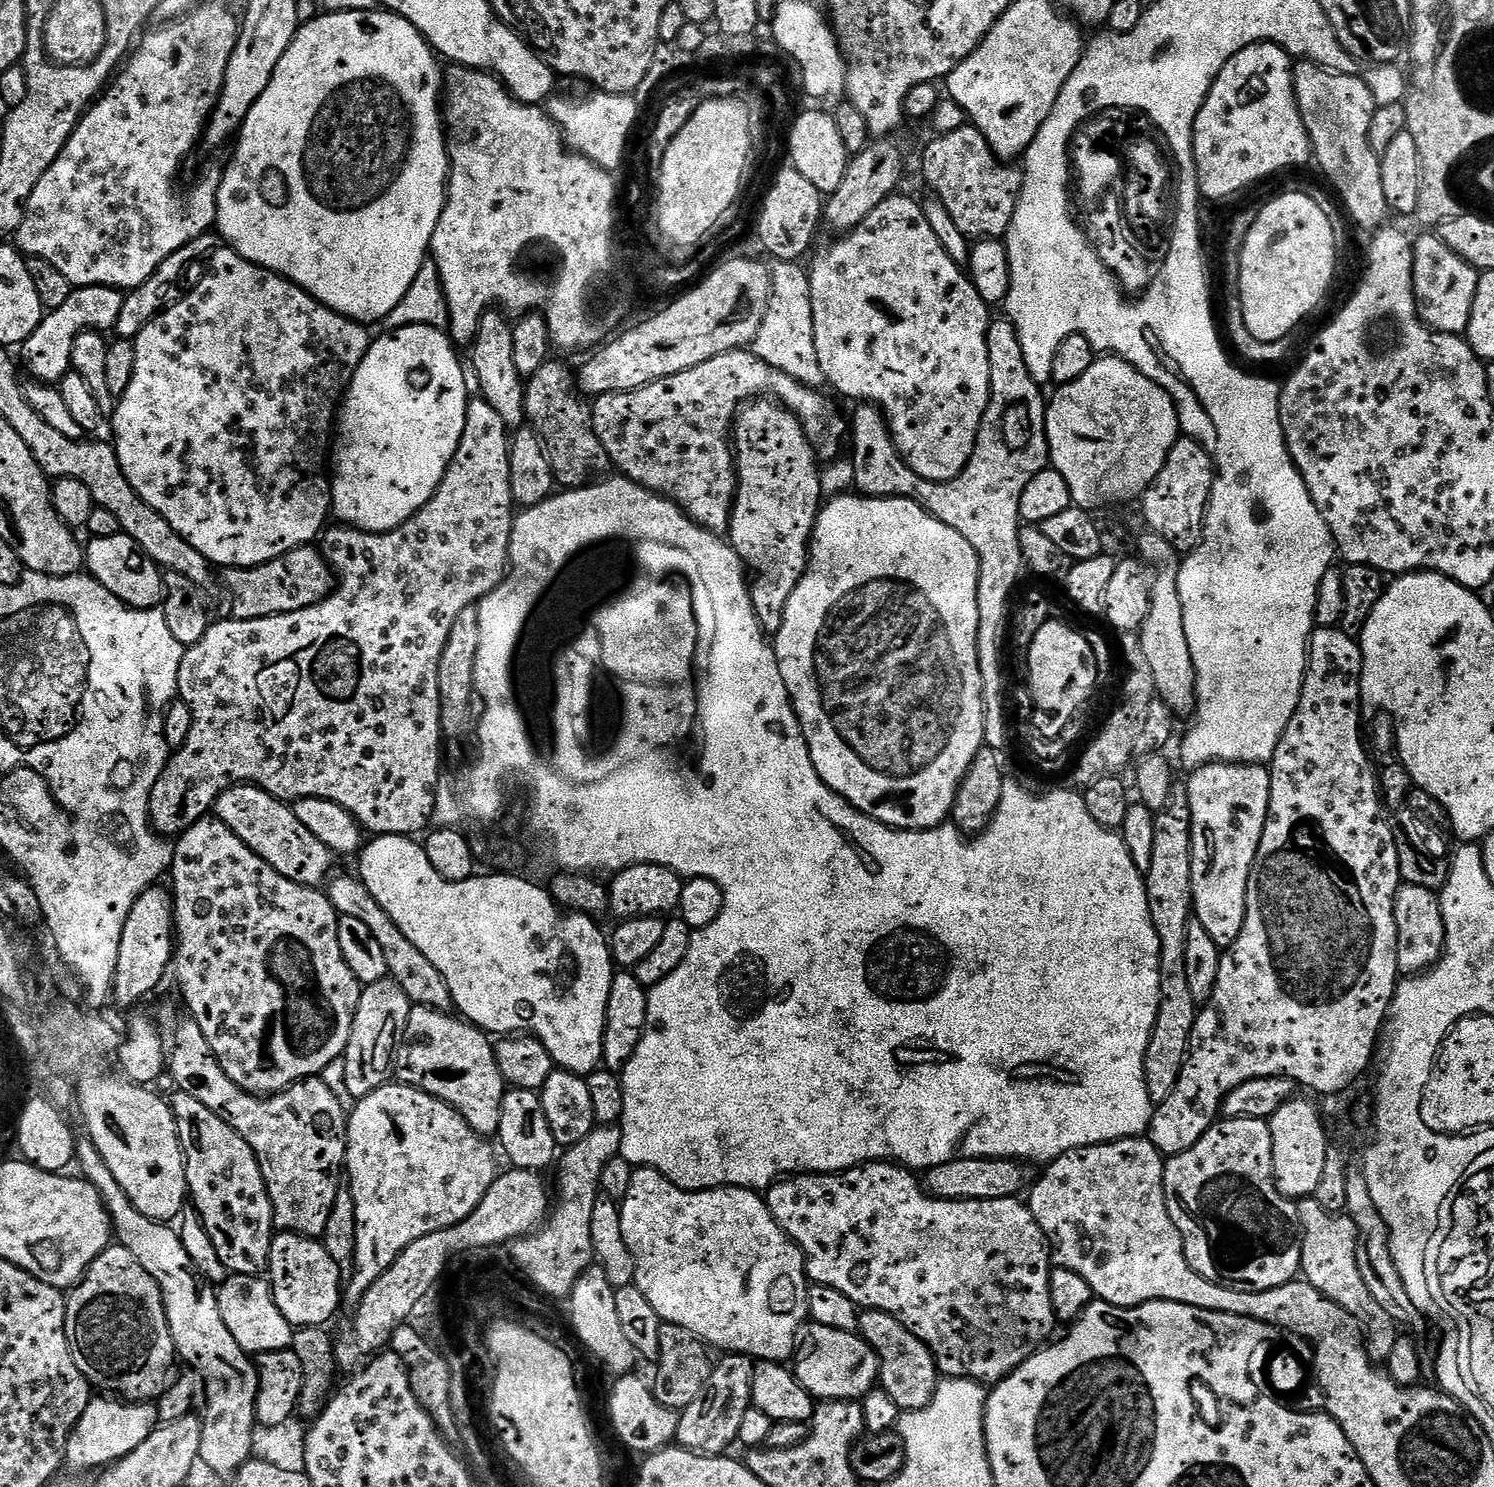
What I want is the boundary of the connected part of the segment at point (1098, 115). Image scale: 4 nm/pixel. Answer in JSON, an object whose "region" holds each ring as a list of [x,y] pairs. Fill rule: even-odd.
{"region":[[[1128,110],[1108,112],[1088,112],[1076,120],[1072,132],[1068,132],[1066,141],[1066,194],[1068,195],[1068,221],[1077,222],[1088,230],[1090,216],[1096,216],[1112,200],[1110,190],[1117,187],[1126,168],[1126,160],[1108,140],[1116,140],[1128,132],[1132,124],[1133,113]],[[1112,116],[1112,120],[1108,120]]]}

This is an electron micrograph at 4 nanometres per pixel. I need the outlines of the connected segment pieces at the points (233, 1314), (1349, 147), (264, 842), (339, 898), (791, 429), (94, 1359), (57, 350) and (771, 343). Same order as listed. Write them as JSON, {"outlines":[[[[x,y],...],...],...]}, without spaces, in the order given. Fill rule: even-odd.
{"outlines":[[[[258,1276],[227,1277],[224,1285],[219,1285],[216,1297],[222,1310],[222,1318],[226,1322],[226,1330],[234,1334],[234,1342],[242,1346],[242,1350],[249,1354],[261,1352],[282,1352],[291,1349],[292,1324],[282,1318],[282,1310],[274,1302],[272,1285],[267,1279]]],[[[1300,62],[1295,65],[1292,84],[1296,88],[1296,101],[1312,143],[1315,163],[1320,163],[1325,178],[1333,184],[1331,187],[1343,211],[1347,213],[1350,220],[1352,215],[1353,222],[1360,228],[1379,230],[1385,227],[1387,220],[1384,219],[1390,216],[1390,209],[1386,202],[1386,193],[1382,190],[1380,158],[1370,146],[1370,118],[1374,118],[1378,107],[1374,94],[1370,94],[1370,86],[1366,86],[1366,82],[1362,82],[1359,76],[1332,72],[1321,64],[1311,62]]],[[[247,784],[227,788],[216,800],[214,815],[230,831],[238,834],[238,838],[242,838],[242,842],[246,842],[246,846],[258,854],[258,858],[274,866],[274,870],[290,878],[290,882],[298,882],[307,888],[320,888],[333,875],[333,852],[318,842],[318,838],[314,838],[314,834],[310,834],[302,822],[298,822],[285,801],[276,799],[268,792]]],[[[336,874],[327,881],[326,895],[334,910],[340,916],[358,918],[358,922],[363,922],[370,929],[370,934],[374,934],[374,939],[382,945],[388,976],[402,988],[413,1006],[426,1006],[436,1008],[439,1012],[451,1013],[454,1005],[450,986],[446,986],[446,978],[442,978],[442,974],[438,974],[434,967],[434,962],[430,962],[430,958],[426,958],[426,954],[422,954],[422,950],[418,950],[418,946],[414,946],[414,942],[410,942],[410,938],[406,938],[406,934],[398,930],[398,926],[394,926],[390,914],[386,914],[386,910],[382,910],[382,906],[374,902],[374,894],[366,890],[363,880],[352,876]]],[[[757,398],[741,407],[734,421],[734,459],[736,500],[727,535],[743,567],[756,575],[751,611],[765,633],[774,634],[782,626],[790,594],[808,568],[812,530],[822,507],[822,468],[799,420],[768,398]]],[[[120,1254],[117,1260],[108,1259],[94,1261],[83,1280],[71,1289],[67,1297],[68,1349],[74,1358],[74,1366],[78,1366],[78,1370],[88,1379],[93,1389],[128,1402],[152,1402],[165,1387],[172,1363],[177,1363],[178,1360],[174,1338],[170,1334],[168,1315],[164,1309],[164,1299],[158,1282],[154,1282],[154,1278],[150,1278],[150,1274],[142,1270],[138,1258]]],[[[101,284],[94,287],[75,287],[63,306],[45,313],[38,329],[20,346],[24,364],[33,375],[32,378],[39,383],[57,385],[71,371],[74,338],[90,329],[104,334],[110,332],[121,313],[124,297],[125,293],[121,289],[102,287]]],[[[778,260],[771,265],[770,271],[772,293],[766,306],[766,318],[762,318],[762,326],[758,326],[758,334],[750,350],[762,362],[774,366],[774,370],[790,374],[790,378],[805,384],[808,388],[819,389],[825,383],[825,378],[822,366],[818,366],[818,350],[814,350],[809,269],[795,260]]]]}

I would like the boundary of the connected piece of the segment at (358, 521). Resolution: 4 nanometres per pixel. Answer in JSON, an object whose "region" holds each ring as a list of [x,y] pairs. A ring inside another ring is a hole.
{"region":[[[406,326],[405,328],[399,328],[393,332],[384,332],[380,334],[380,337],[373,339],[368,346],[368,352],[362,358],[362,362],[358,366],[358,370],[354,374],[354,378],[350,382],[348,391],[344,393],[344,399],[338,409],[338,423],[335,425],[334,432],[334,451],[331,453],[330,460],[330,479],[332,482],[332,512],[334,513],[341,525],[350,528],[360,528],[363,532],[389,532],[394,530],[398,526],[402,526],[407,522],[407,520],[412,517],[418,510],[422,510],[422,506],[426,506],[426,502],[430,502],[430,498],[438,490],[438,486],[442,482],[442,478],[446,474],[446,470],[450,466],[450,462],[454,458],[454,454],[458,450],[458,446],[462,442],[462,434],[466,430],[466,410],[468,409],[468,402],[470,399],[470,393],[468,393],[468,384],[470,388],[470,380],[466,375],[466,368],[460,365],[460,360],[456,357],[456,351],[458,351],[457,345],[453,343],[450,339],[449,333],[447,331],[441,330],[439,328],[431,328],[430,326]]]}

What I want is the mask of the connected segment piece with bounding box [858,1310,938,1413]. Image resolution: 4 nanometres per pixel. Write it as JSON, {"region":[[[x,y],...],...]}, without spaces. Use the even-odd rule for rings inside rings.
{"region":[[[860,1312],[858,1334],[872,1347],[880,1363],[879,1387],[894,1398],[901,1413],[922,1410],[934,1398],[938,1383],[938,1369],[932,1352],[902,1322],[885,1312]]]}

